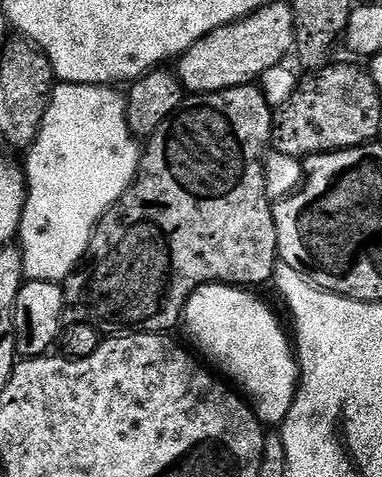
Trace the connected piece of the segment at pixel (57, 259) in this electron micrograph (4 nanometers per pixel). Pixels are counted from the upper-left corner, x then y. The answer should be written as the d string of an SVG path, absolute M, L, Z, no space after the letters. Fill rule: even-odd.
M65 83L55 84L52 90L52 96L50 99L50 106L46 109L46 114L44 115L44 119L42 120L42 126L38 128L38 134L36 135L36 139L34 140L34 144L30 146L28 152L25 154L26 157L26 165L24 164L24 176L26 178L26 202L24 203L24 211L22 212L22 221L18 225L18 235L16 238L17 244L20 246L22 250L22 271L23 274L29 280L32 281L57 281L59 283L65 282L66 278L70 276L71 273L74 272L75 269L78 268L79 263L82 261L83 257L86 256L86 248L88 247L88 243L90 242L90 237L94 233L94 229L98 225L98 221L102 216L112 208L112 206L122 198L123 195L128 191L128 187L133 183L135 177L138 176L138 162L140 160L140 141L139 138L135 137L133 133L130 132L130 128L128 127L128 121L126 119L126 98L120 92L117 93L117 88L108 86L108 85L67 85Z

